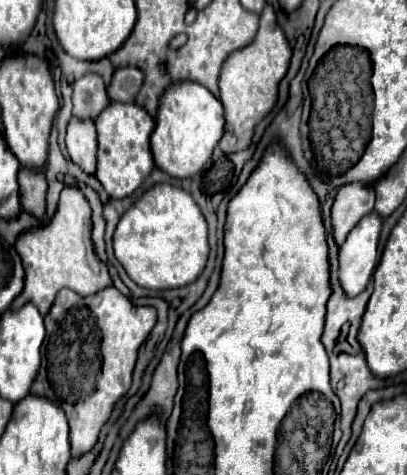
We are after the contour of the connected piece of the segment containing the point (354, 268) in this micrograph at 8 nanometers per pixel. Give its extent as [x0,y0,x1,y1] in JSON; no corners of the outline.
[339,210,381,296]

